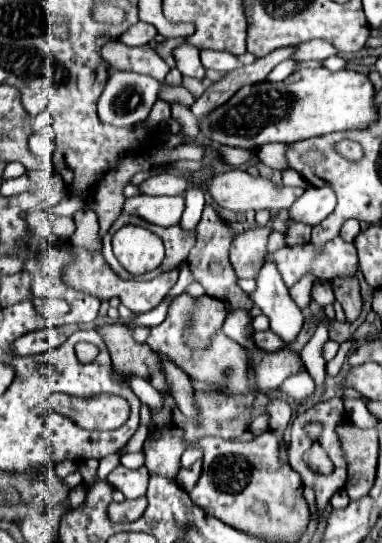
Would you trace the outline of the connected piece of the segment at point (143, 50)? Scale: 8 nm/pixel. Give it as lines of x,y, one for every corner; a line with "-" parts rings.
110,42
110,44
102,46
100,54
106,62
110,62
110,66
114,70
138,72
138,74
154,76
156,80
164,80
168,70
170,70
168,64
150,46
130,48
122,42

